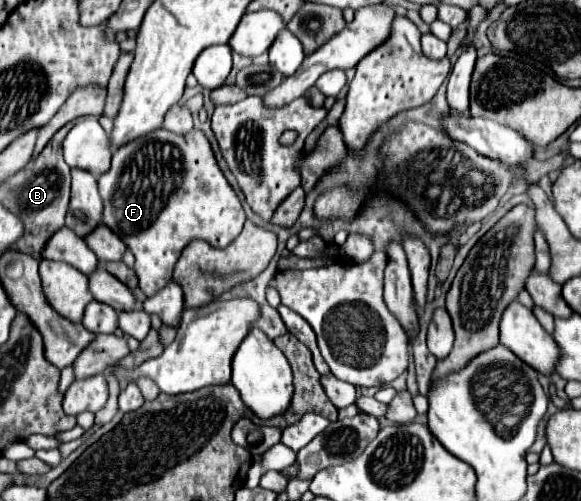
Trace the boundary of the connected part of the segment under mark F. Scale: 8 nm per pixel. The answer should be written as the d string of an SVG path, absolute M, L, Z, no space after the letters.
M157 129L155 133L119 147L111 159L111 169L99 177L99 193L105 205L103 223L117 233L135 255L135 273L139 277L139 287L147 297L167 285L181 251L193 239L203 239L215 247L227 247L241 233L245 223L243 205L221 173L211 143L201 129L191 129L191 133L183 135Z

